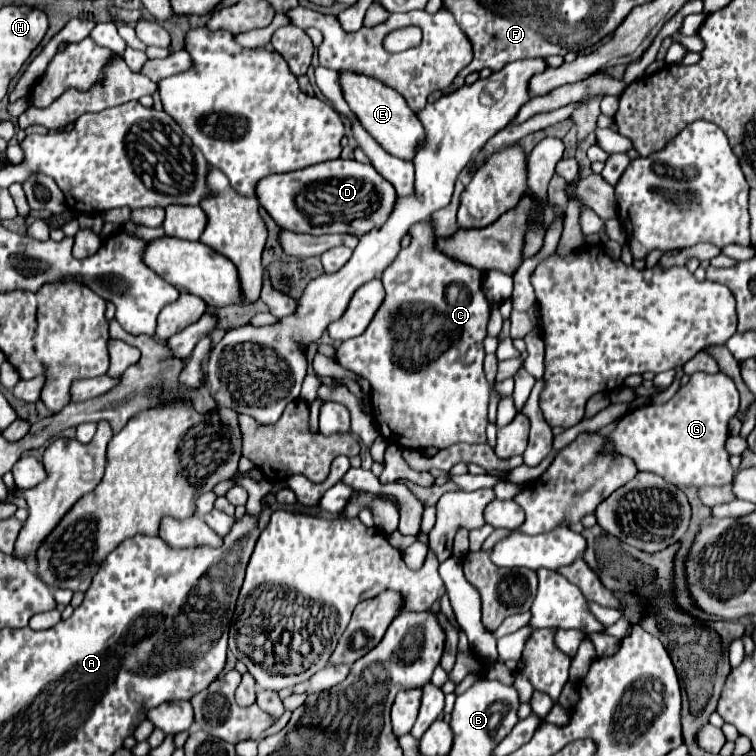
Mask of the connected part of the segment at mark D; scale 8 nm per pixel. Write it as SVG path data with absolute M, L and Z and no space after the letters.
M341 157L309 165L305 169L269 175L259 181L257 197L259 205L267 209L281 229L309 235L349 233L361 237L381 227L397 203L393 185L371 165Z

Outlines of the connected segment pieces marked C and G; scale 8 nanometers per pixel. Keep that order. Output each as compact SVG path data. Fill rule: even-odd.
M433 219L421 221L417 225L413 225L413 229L409 229L409 237L411 243L405 251L399 251L397 259L393 259L393 263L383 271L383 287L385 287L385 301L381 305L381 309L375 313L373 321L369 323L369 327L365 329L365 333L357 339L349 339L343 341L341 347L337 349L337 361L345 367L355 371L357 375L365 377L371 383L371 405L373 405L373 417L379 425L381 435L385 437L387 443L393 443L401 449L427 449L431 445L445 449L449 445L455 443L485 443L485 425L487 425L487 403L489 403L489 383L485 379L485 371L483 371L483 357L485 357L485 349L483 349L483 339L487 337L487 321L491 315L491 303L485 297L483 291L483 273L479 269L473 269L471 265L461 265L461 261L453 261L453 257L449 259L445 253L437 251L437 241L439 237L435 235L435 223Z
M693 373L671 401L665 405L647 405L623 415L617 429L607 435L617 453L633 457L639 471L653 471L677 487L727 485L733 481L725 439L727 421L739 409L739 391L735 381L723 373Z

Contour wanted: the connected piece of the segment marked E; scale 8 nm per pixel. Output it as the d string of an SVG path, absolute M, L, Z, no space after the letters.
M341 71L339 75L345 101L349 103L351 111L357 115L361 125L367 129L367 133L371 133L373 139L377 139L377 143L393 157L413 161L417 149L421 149L421 145L425 143L425 127L421 125L417 115L409 109L409 105L405 105L403 97L395 89L389 89L377 79L349 71Z

